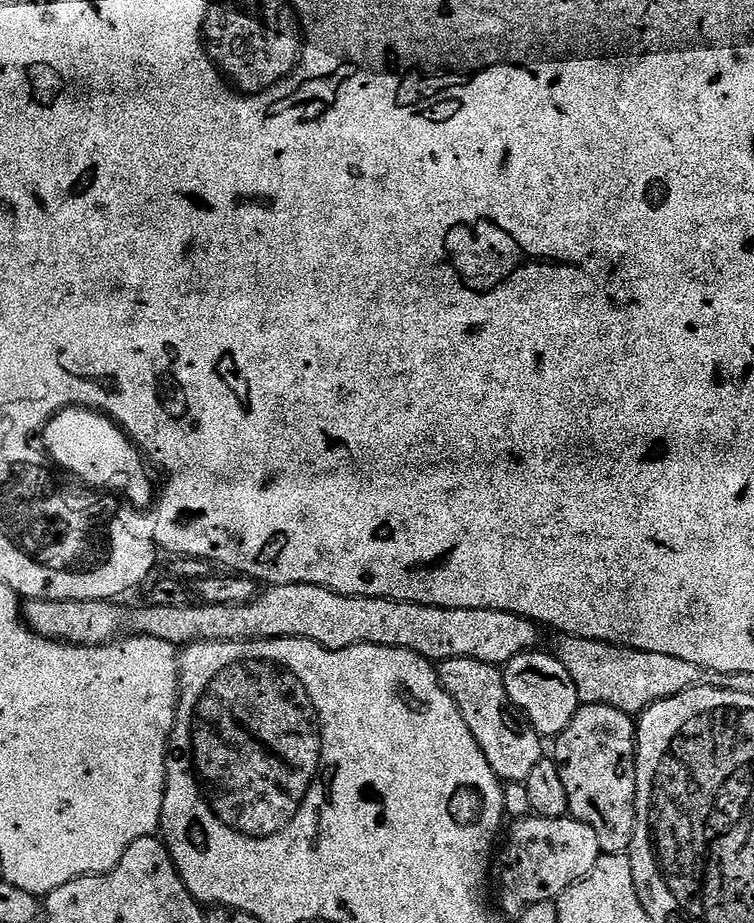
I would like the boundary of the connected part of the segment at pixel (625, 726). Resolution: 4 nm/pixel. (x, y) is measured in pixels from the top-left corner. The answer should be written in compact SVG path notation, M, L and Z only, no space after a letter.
M581 704L574 718L570 718L570 726L554 740L554 759L566 786L571 819L591 826L594 834L598 834L600 850L604 854L627 853L636 833L636 725L637 721L629 713L614 706Z

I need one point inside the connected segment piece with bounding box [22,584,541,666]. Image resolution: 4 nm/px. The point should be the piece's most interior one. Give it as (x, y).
(285, 611)

